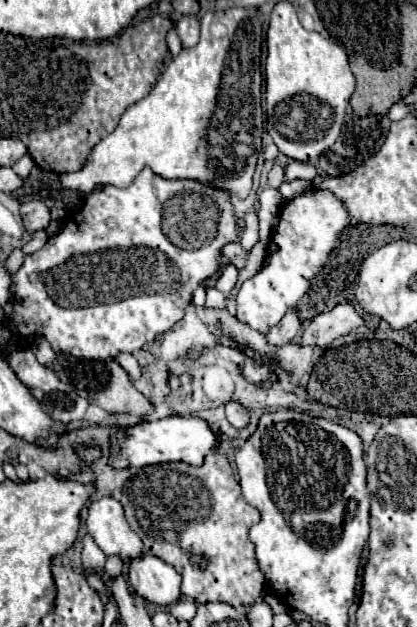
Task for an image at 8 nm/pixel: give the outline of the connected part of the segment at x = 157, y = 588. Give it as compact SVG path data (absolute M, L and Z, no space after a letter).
M141 554L129 560L129 584L135 592L159 606L169 606L181 598L181 576L177 570L157 556Z

